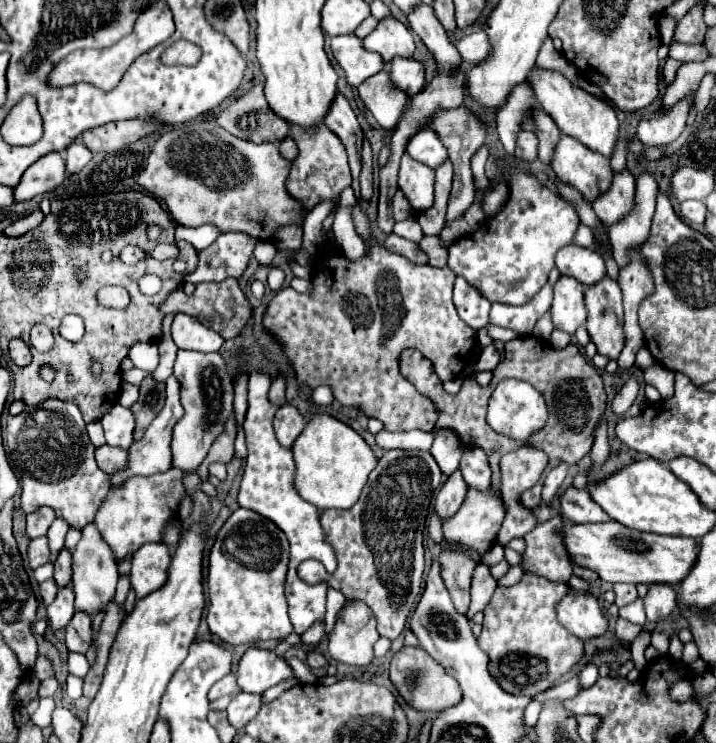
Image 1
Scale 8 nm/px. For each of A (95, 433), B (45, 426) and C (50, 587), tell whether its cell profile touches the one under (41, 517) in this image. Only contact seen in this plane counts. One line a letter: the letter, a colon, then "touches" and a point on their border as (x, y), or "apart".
A: apart
B: touches (44, 506)
C: apart

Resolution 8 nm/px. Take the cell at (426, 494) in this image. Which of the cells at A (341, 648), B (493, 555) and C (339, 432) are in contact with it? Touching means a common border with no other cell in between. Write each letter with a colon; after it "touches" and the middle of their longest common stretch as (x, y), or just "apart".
A: touches (371, 610)
B: apart
C: touches (359, 495)

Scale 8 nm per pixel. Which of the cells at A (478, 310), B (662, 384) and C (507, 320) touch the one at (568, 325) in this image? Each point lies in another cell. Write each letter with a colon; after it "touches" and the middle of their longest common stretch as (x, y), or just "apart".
A: apart
B: apart
C: touches (552, 298)

